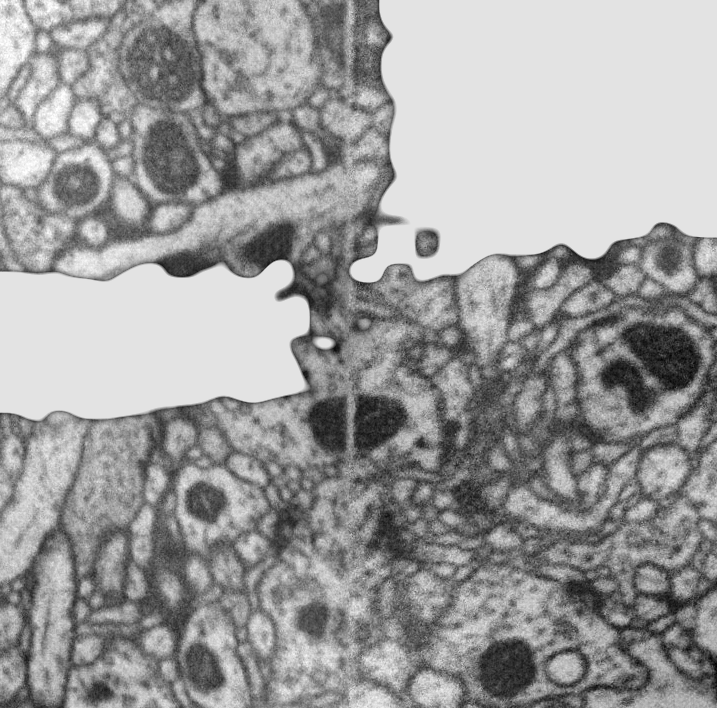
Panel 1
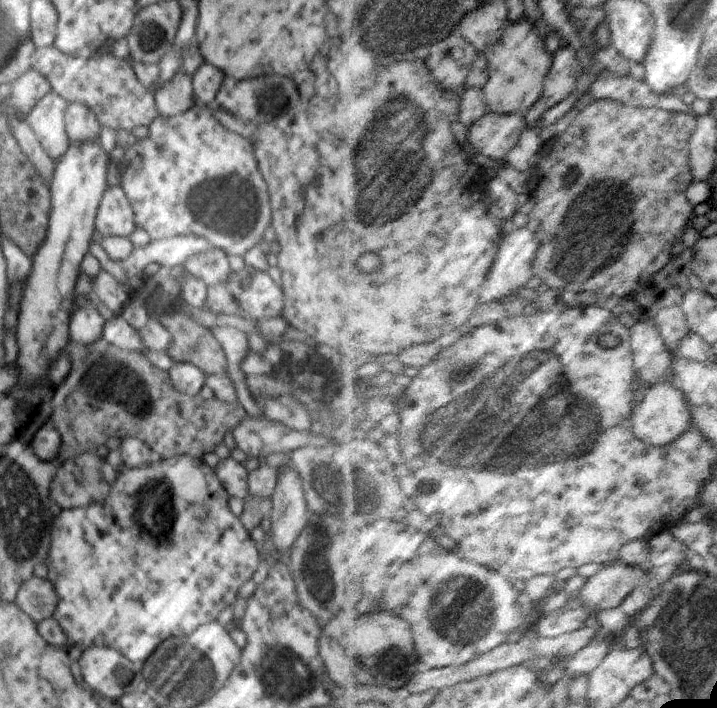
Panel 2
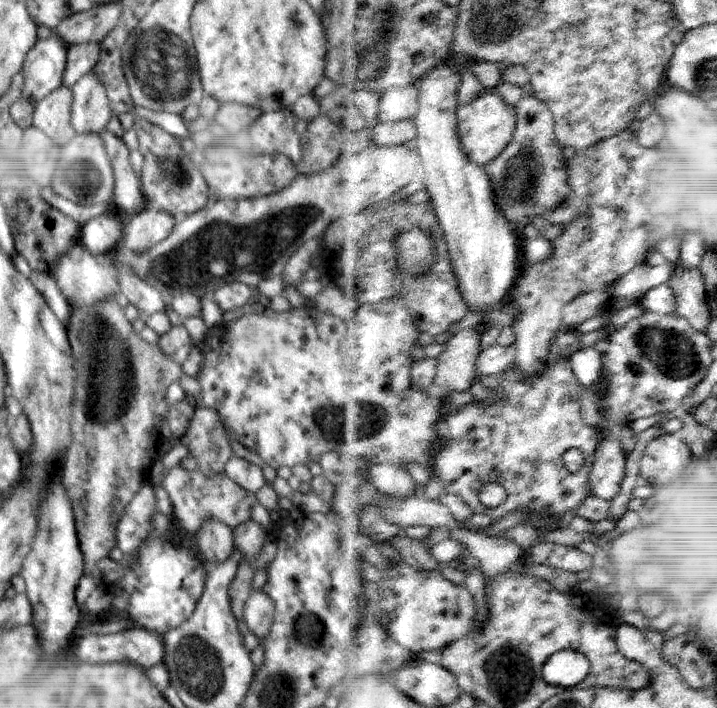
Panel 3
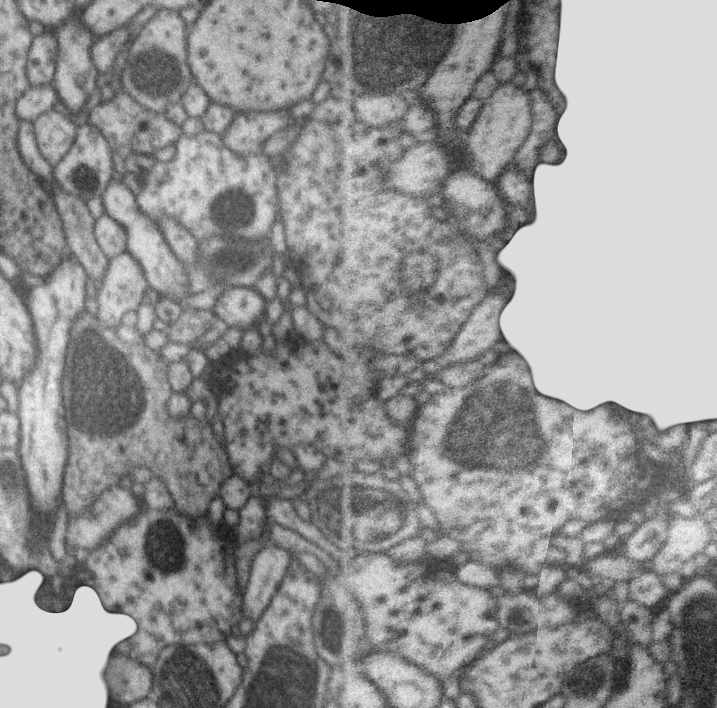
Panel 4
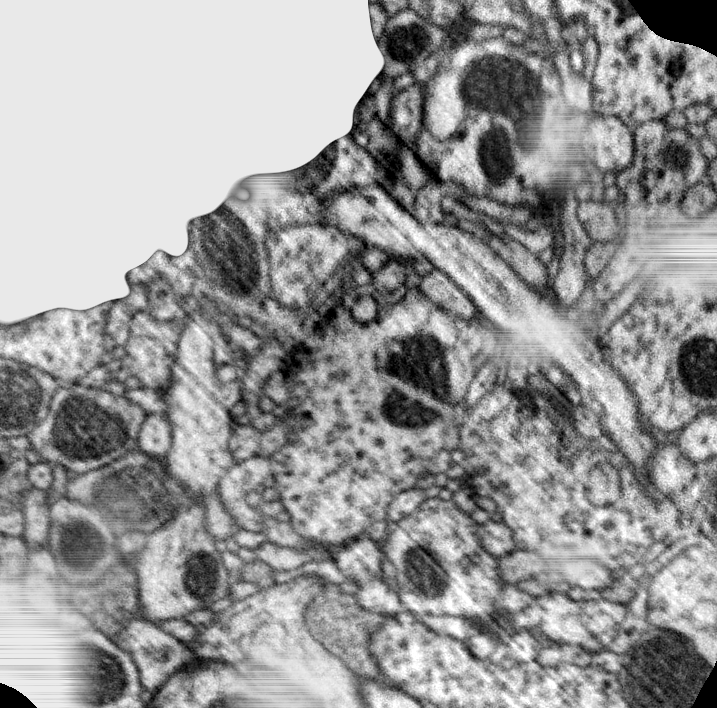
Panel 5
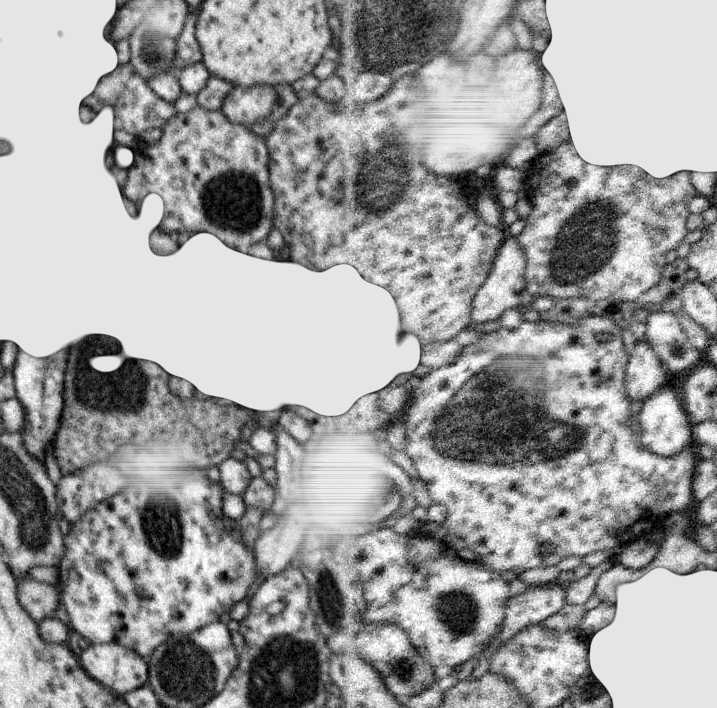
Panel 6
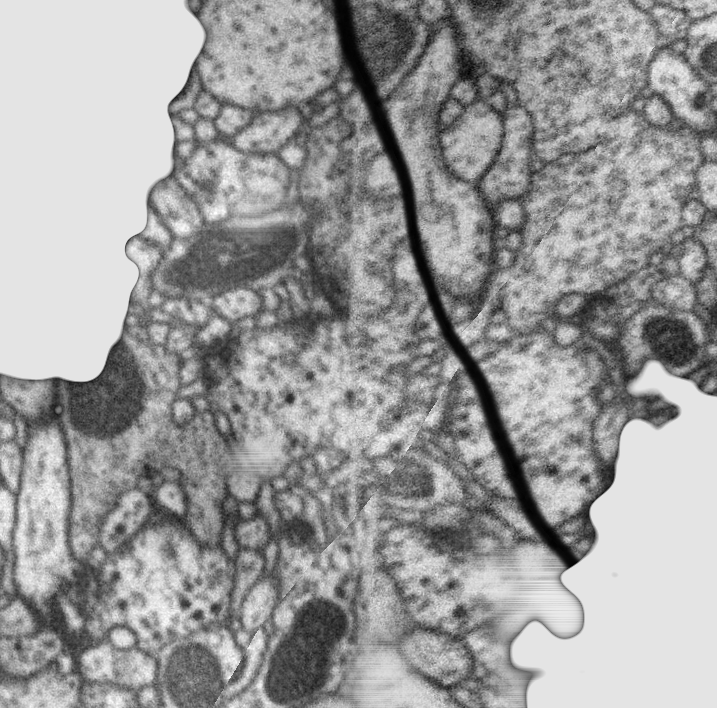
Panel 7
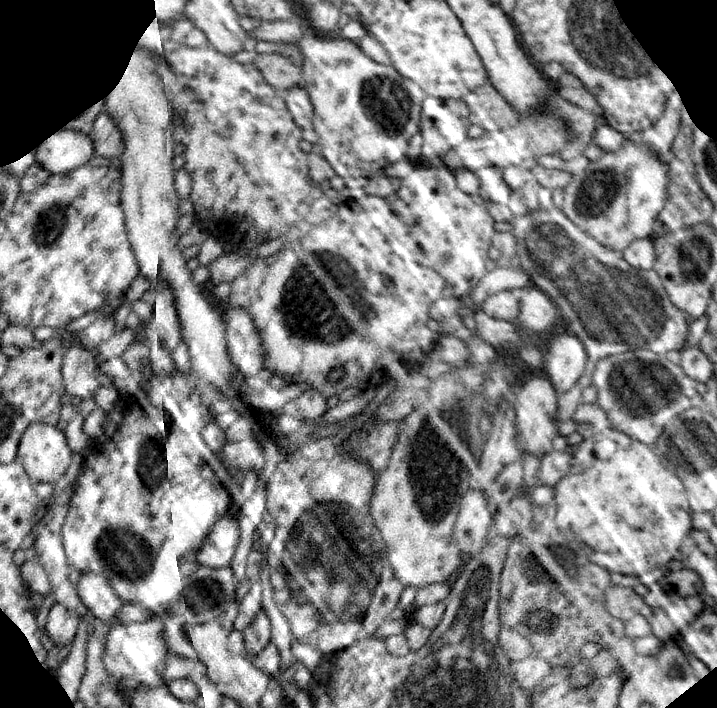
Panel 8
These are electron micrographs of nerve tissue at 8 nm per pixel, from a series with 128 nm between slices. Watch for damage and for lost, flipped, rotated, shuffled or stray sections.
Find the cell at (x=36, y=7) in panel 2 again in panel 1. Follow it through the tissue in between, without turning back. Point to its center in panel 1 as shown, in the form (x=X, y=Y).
(x=45, y=77)

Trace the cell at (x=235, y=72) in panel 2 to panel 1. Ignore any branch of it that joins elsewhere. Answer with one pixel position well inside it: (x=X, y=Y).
(x=258, y=43)

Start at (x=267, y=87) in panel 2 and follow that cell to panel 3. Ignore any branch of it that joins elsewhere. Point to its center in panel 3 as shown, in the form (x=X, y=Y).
(x=273, y=133)

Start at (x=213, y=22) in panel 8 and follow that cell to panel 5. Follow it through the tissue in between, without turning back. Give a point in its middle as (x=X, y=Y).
(x=585, y=573)

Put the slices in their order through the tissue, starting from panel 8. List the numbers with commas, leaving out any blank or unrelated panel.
8, 5, 1, 3, 7, 4, 6, 2

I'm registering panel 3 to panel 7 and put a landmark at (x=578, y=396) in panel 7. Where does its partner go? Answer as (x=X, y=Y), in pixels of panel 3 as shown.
(x=585, y=403)

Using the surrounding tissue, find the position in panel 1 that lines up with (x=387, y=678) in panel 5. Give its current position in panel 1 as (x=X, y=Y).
(x=83, y=527)

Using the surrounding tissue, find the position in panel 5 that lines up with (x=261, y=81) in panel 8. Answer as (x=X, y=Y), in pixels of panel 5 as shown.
(x=552, y=547)

